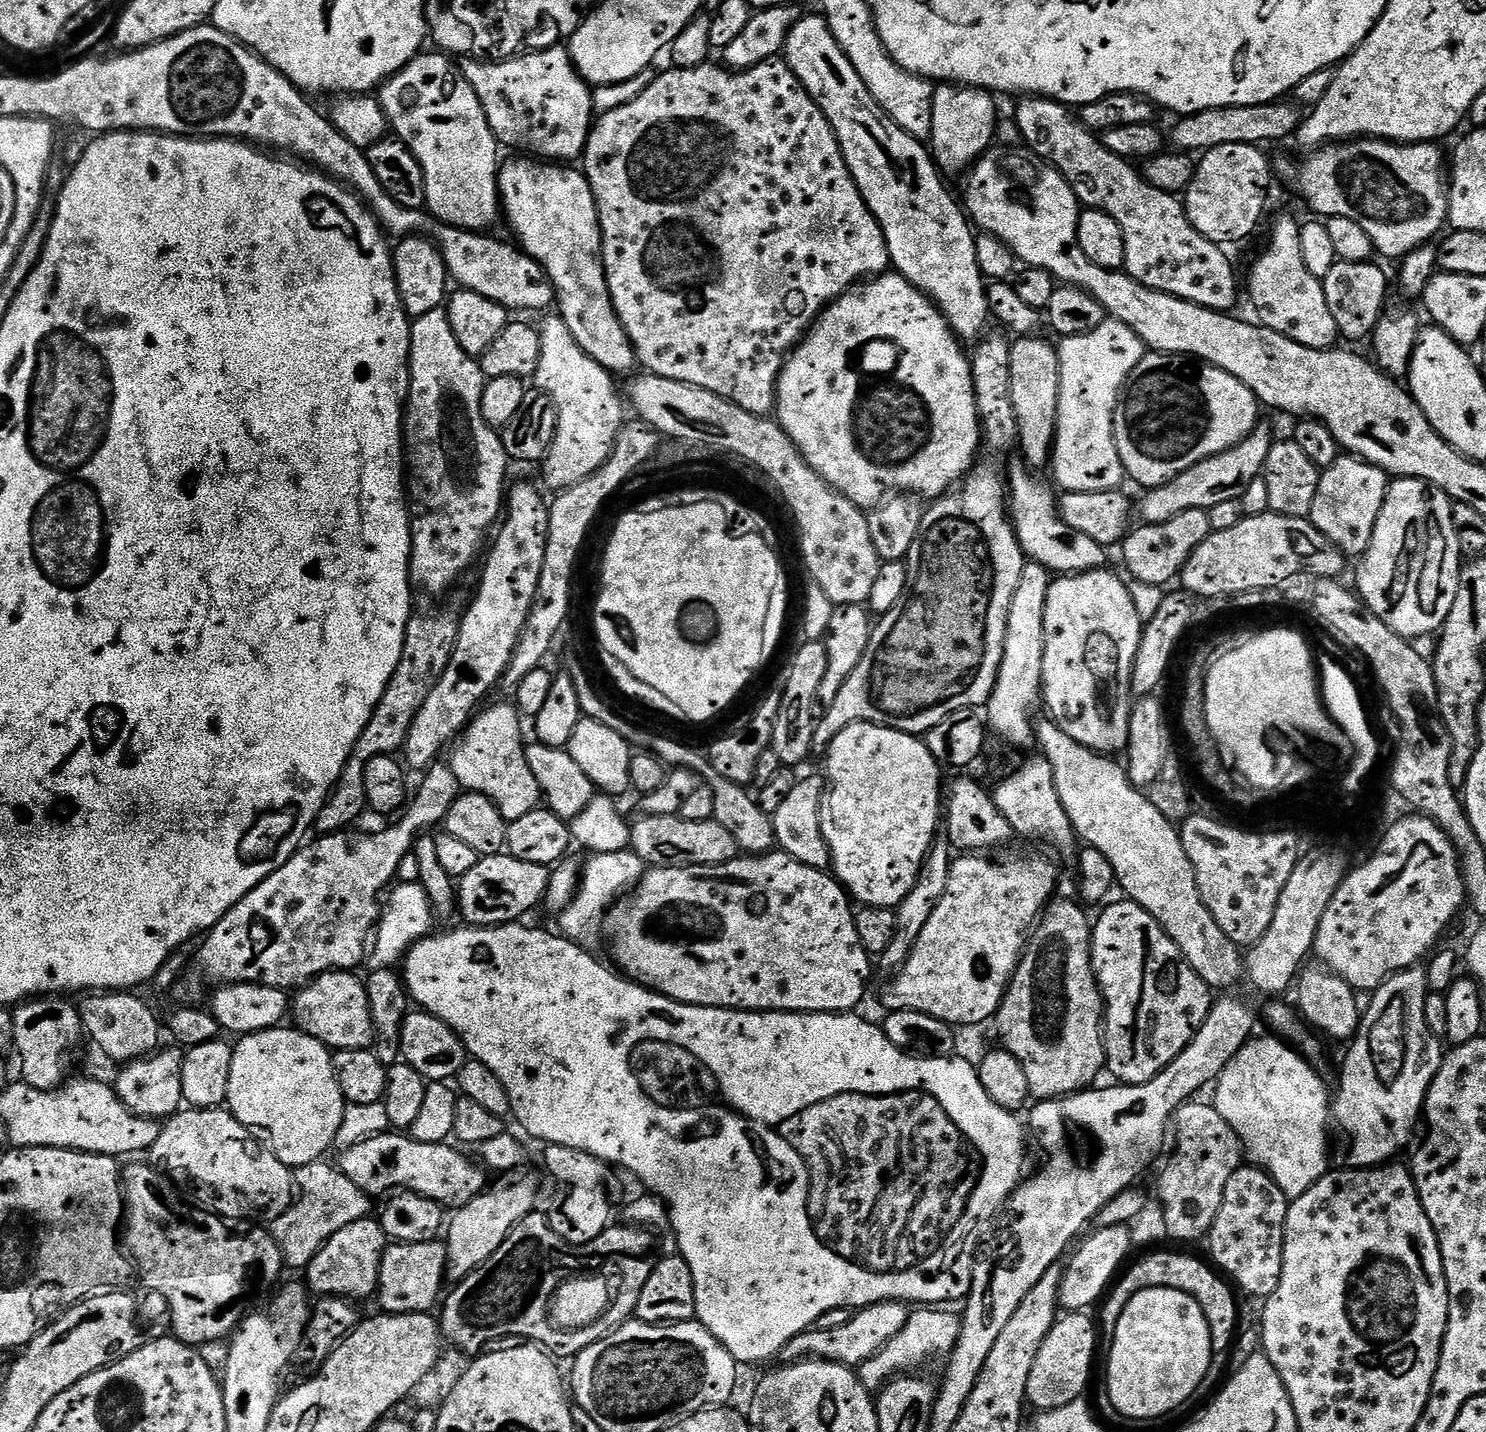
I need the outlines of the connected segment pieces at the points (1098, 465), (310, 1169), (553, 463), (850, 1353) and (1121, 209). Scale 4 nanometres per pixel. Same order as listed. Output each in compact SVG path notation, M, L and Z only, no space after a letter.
M1105 318L1102 326L1094 326L1094 330L1086 334L1063 337L1058 351L1058 418L1050 461L1050 469L1056 475L1055 487L1064 492L1115 492L1126 480L1122 458L1118 458L1118 446L1114 442L1116 399L1134 366L1146 355L1142 338L1138 338L1130 326Z
M317 1162L295 1169L294 1188L298 1195L277 1220L271 1221L272 1237L276 1239L289 1269L307 1269L314 1254L318 1254L318 1250L322 1250L322 1246L326 1246L326 1242L338 1234L338 1230L359 1220L369 1219L371 1212L368 1211L374 1204L373 1197L358 1190L358 1186L354 1186L354 1182L350 1182L350 1178L346 1178L335 1163L328 1163Z
M552 314L545 324L539 325L540 341L542 342L542 358L534 377L535 387L539 391L546 393L554 402L558 410L558 430L552 443L552 449L542 461L544 468L544 480L554 490L563 490L573 487L576 483L582 482L587 476L594 474L608 460L608 456L615 446L621 428L626 423L624 408L620 405L620 396L616 393L616 384L613 373L598 363L594 358L590 358L574 342L574 334L566 326L566 322L560 319L559 315Z
M898 1300L872 1304L868 1308L859 1309L844 1326L837 1326L830 1330L817 1327L815 1330L790 1338L790 1342L786 1342L786 1346L780 1352L779 1359L784 1364L798 1364L802 1360L815 1358L844 1364L853 1370L859 1369L860 1365L874 1358L874 1354L881 1352L890 1340L902 1331L909 1315L909 1305Z
M1025 95L1021 100L1024 101L1017 106L1014 113L1021 141L1064 175L1066 182L1074 190L1076 199L1084 208L1093 208L1110 214L1110 218L1114 218L1114 222L1122 226L1126 242L1123 271L1147 288L1189 300L1203 308L1213 308L1215 312L1231 313L1236 299L1242 296L1241 285L1240 288L1236 285L1236 272L1232 269L1232 260L1224 253L1227 251L1221 245L1210 242L1202 234L1198 234L1198 230L1192 228L1183 199L1166 190L1158 190L1158 186L1150 186L1150 182L1144 179L1141 169L1133 161L1124 160L1111 152L1097 133L1080 123L1069 105L1062 104L1059 100L1049 100L1047 96Z

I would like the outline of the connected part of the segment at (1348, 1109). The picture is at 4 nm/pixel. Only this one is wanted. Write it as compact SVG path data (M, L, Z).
M1423 967L1407 968L1389 976L1371 993L1372 1001L1362 1012L1360 1030L1351 1041L1352 1049L1344 1060L1344 1073L1340 1076L1340 1093L1334 1096L1334 1120L1348 1135L1348 1161L1350 1168L1379 1168L1395 1161L1396 1156L1412 1140L1424 1111L1424 1099L1444 1061L1445 1049L1440 1048L1441 1037L1426 1026L1426 998L1429 994L1428 974Z

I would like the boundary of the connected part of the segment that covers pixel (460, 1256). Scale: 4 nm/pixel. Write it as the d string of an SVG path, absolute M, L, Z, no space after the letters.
M516 1180L505 1188L489 1187L478 1198L474 1198L466 1206L455 1209L456 1216L447 1221L446 1247L448 1249L447 1279L459 1282L471 1274L475 1268L482 1266L508 1235L516 1229L525 1218L537 1211L536 1184L532 1180Z

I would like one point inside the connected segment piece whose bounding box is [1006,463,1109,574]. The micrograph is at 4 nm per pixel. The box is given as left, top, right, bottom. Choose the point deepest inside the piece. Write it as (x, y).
(1045, 539)

